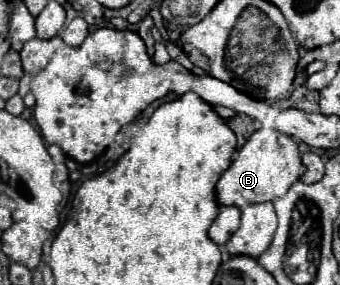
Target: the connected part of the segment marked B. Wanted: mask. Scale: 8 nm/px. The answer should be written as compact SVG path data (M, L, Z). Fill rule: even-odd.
M259 129L251 133L251 137L243 143L243 147L235 153L229 169L219 177L215 185L215 199L219 205L245 207L249 203L265 203L275 201L285 195L287 189L301 179L305 167L301 163L301 155L297 149L297 141L281 131Z

